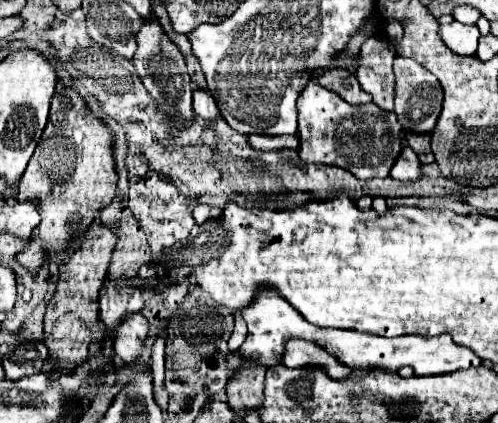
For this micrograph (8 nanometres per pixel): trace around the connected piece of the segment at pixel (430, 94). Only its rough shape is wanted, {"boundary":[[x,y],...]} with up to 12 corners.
{"boundary":[[411,58],[393,66],[403,130],[431,132],[441,114],[439,80]]}

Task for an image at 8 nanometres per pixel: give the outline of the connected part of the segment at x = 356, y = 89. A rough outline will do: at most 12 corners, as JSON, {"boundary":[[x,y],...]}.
{"boundary":[[329,68],[319,84],[349,104],[367,104],[357,76],[347,68]]}

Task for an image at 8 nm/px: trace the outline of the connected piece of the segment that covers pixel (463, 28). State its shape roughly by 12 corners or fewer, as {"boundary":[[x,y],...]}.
{"boundary":[[453,20],[439,38],[461,56],[475,56],[479,28]]}

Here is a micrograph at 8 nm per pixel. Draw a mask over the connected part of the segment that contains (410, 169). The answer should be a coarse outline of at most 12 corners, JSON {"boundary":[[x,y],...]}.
{"boundary":[[409,146],[391,170],[395,180],[421,178],[419,158]]}

